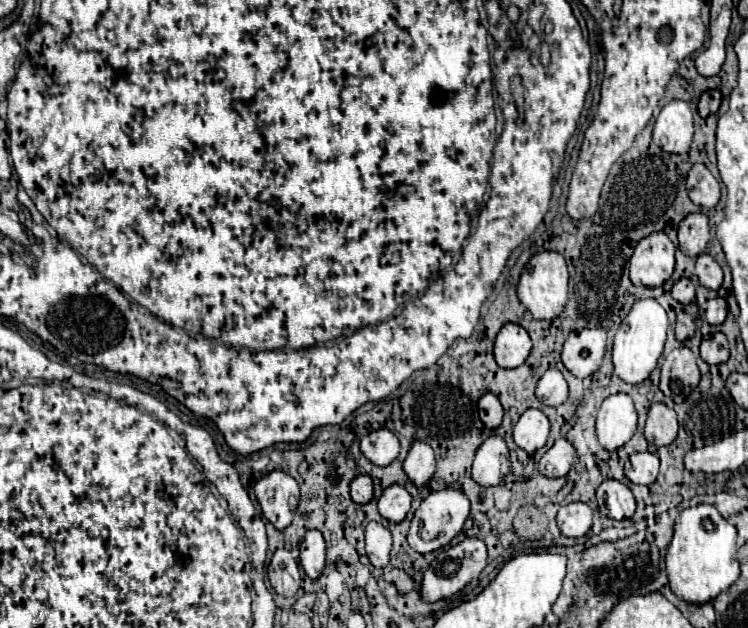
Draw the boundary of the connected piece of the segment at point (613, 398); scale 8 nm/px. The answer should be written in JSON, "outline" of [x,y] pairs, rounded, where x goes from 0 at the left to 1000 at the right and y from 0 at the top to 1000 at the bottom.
{"outline":[[[824,626],[807,635],[797,661],[797,689],[807,715],[821,718],[842,702],[850,686],[850,651],[845,632]]]}

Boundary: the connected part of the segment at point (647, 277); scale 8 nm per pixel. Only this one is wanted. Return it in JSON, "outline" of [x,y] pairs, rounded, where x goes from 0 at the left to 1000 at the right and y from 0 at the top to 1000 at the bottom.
{"outline":[[[890,371],[858,381],[842,409],[842,444],[848,454],[880,457],[901,432],[901,390]]]}

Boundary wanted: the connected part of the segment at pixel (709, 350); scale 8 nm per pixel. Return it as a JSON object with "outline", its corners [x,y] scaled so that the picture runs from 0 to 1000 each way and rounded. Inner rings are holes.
{"outline":[[[955,530],[936,546],[936,565],[947,581],[963,581],[973,575],[973,540],[965,530]]]}

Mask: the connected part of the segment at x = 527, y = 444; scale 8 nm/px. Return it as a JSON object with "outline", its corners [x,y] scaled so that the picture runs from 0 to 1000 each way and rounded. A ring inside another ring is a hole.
{"outline":[[[706,651],[698,658],[695,670],[687,680],[687,702],[701,718],[714,721],[717,715],[730,709],[733,689],[735,689],[733,664],[719,651]]]}

